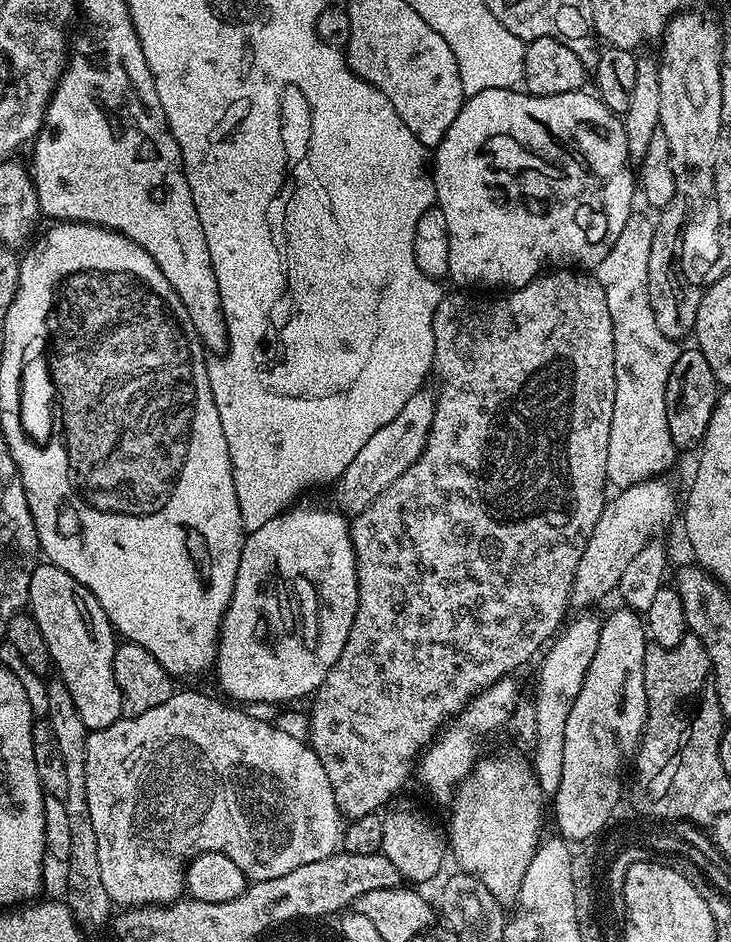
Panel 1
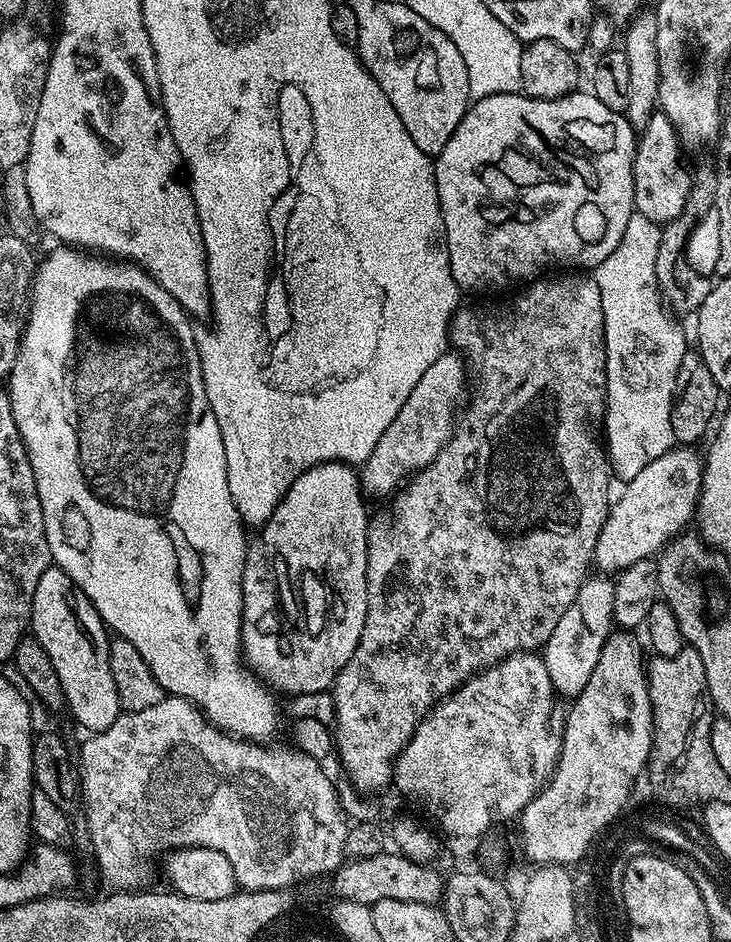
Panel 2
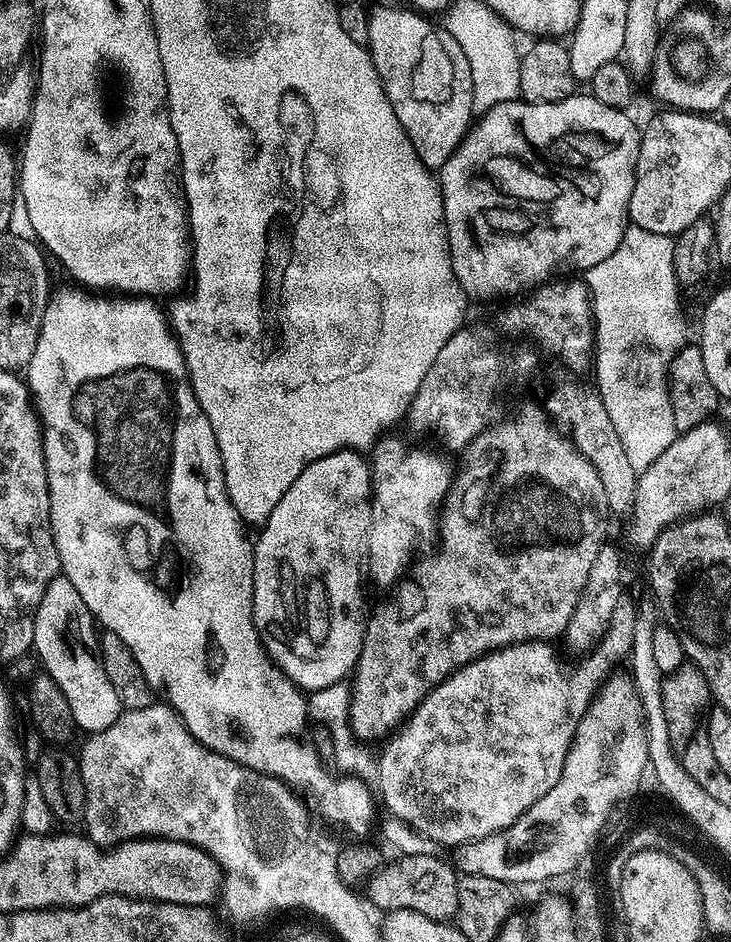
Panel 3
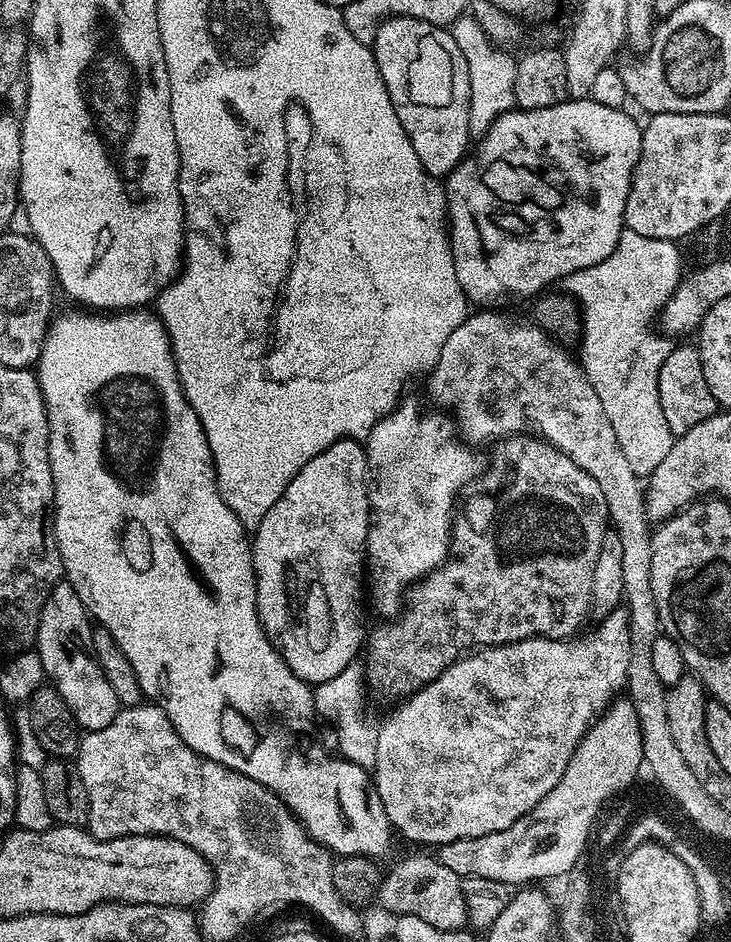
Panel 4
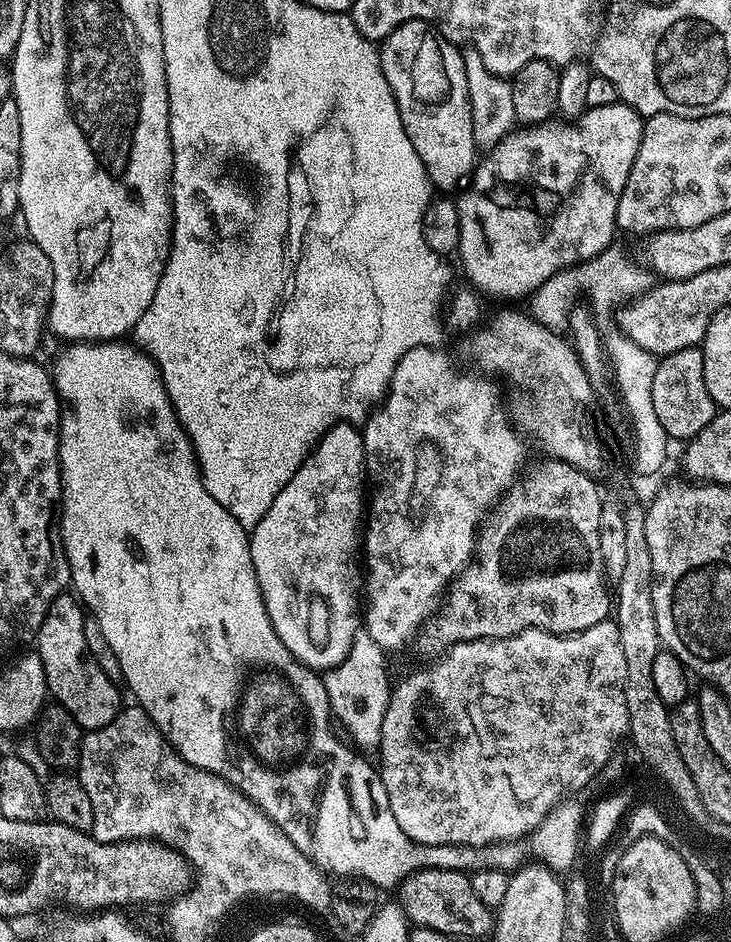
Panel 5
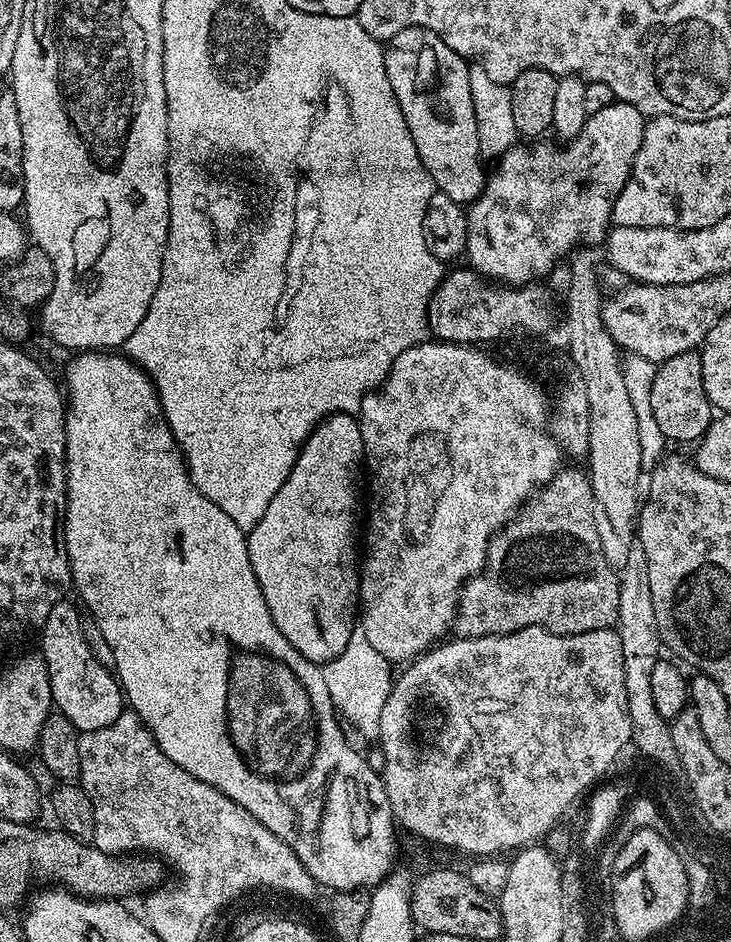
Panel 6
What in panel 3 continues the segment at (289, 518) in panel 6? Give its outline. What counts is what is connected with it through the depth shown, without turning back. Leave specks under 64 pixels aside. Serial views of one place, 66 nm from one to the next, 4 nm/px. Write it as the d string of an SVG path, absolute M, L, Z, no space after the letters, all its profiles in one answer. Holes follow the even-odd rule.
M356 450L335 452L329 456L318 458L294 478L294 486L282 494L277 504L272 505L270 518L263 521L260 537L255 537L252 549L252 621L256 631L262 634L262 643L268 657L276 663L276 667L284 671L284 677L290 678L297 688L311 694L331 684L339 684L355 669L358 658L362 654L366 608L364 612L364 580L366 581L366 561L368 559L368 535L372 521L372 473L367 459L363 460Z

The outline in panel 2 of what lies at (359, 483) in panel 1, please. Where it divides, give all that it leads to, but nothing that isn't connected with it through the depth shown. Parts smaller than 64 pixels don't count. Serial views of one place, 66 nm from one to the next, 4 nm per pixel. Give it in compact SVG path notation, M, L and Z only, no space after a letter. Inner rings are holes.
M449 350L438 358L438 362L434 362L434 366L430 366L430 370L426 370L426 374L422 374L422 378L418 378L418 386L410 390L410 398L402 402L402 410L394 414L394 422L386 426L382 438L378 438L378 446L374 446L370 458L365 460L359 469L360 490L365 497L388 495L391 497L409 477L425 468L427 464L435 462L436 455L443 450L454 431L454 421L458 416L456 403L464 392L464 372L466 376L465 361L455 351Z

